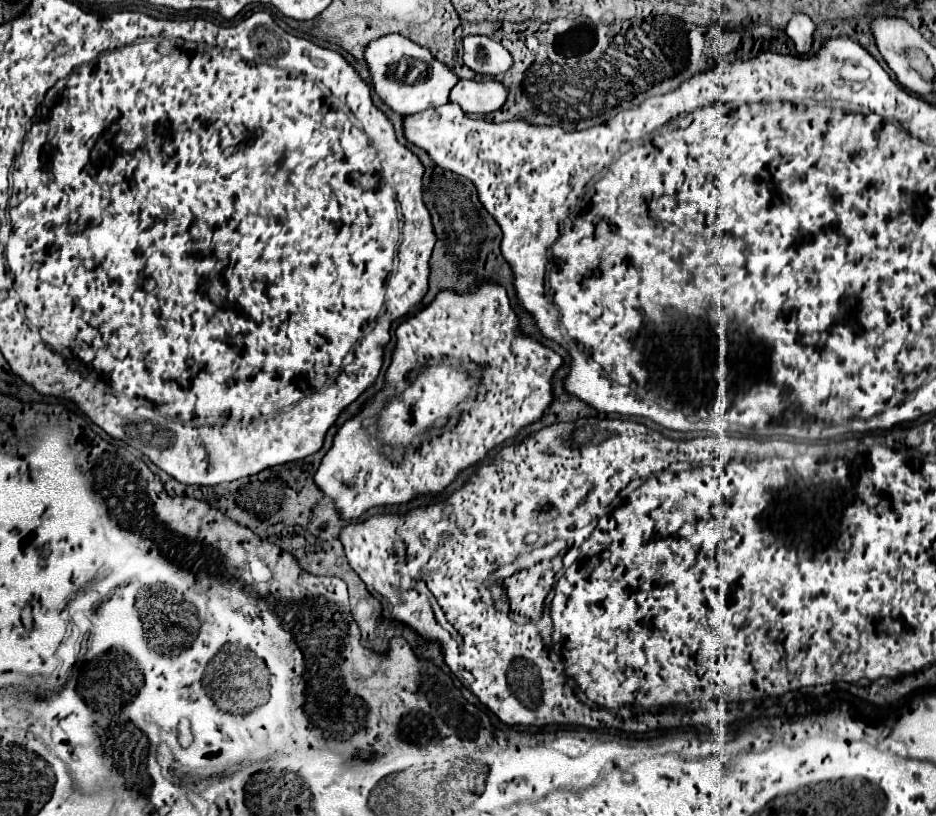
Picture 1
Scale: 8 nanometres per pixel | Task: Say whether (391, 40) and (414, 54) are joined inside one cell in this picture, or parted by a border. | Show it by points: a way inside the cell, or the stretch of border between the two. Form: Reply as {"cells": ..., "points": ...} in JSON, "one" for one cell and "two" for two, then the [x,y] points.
{"cells":"one","points":[[403,46]]}

